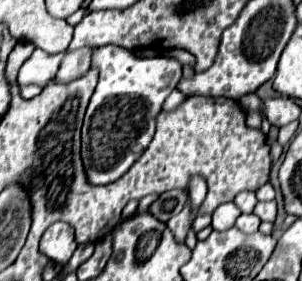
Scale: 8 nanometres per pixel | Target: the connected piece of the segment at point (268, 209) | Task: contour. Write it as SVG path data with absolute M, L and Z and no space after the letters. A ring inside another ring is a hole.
M270 200L270 202L258 202L256 208L254 208L254 214L260 216L262 222L274 222L274 220L276 220L276 214L278 214L276 200Z

